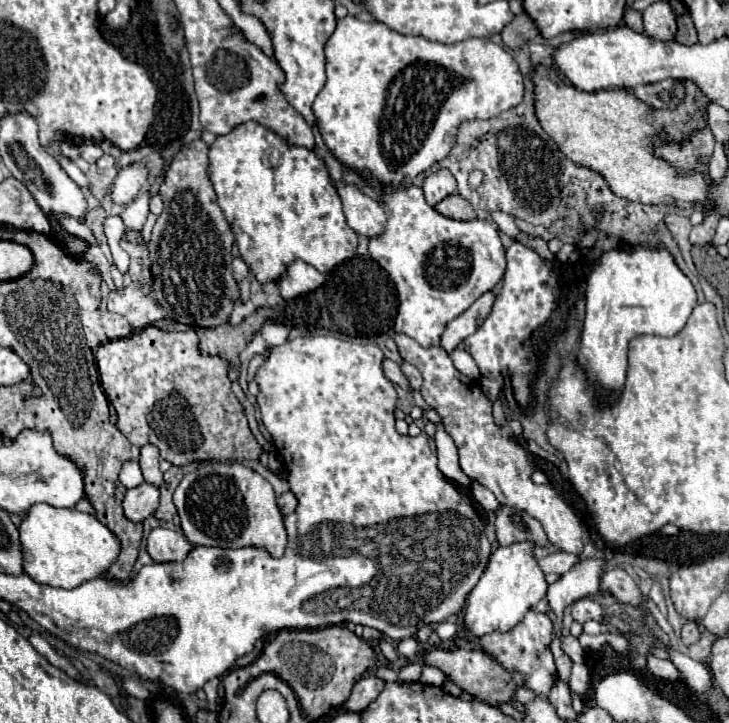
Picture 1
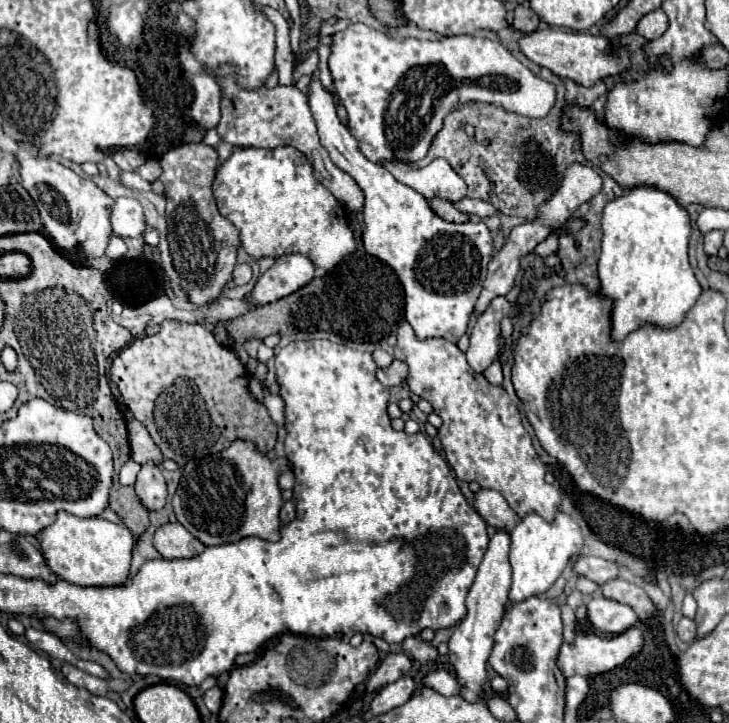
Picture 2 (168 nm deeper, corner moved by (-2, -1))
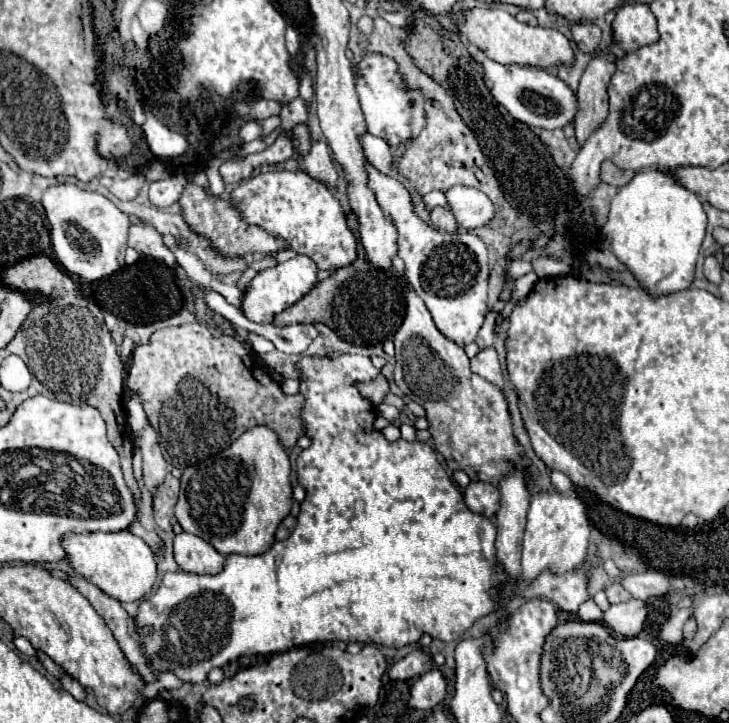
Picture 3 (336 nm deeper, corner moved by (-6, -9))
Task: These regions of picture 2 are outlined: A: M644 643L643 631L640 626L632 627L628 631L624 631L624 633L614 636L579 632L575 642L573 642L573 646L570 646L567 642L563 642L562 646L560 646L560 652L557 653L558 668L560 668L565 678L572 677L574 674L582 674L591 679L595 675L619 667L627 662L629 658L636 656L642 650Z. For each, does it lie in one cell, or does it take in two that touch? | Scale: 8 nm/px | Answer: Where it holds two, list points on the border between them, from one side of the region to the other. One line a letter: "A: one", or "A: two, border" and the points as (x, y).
A: one

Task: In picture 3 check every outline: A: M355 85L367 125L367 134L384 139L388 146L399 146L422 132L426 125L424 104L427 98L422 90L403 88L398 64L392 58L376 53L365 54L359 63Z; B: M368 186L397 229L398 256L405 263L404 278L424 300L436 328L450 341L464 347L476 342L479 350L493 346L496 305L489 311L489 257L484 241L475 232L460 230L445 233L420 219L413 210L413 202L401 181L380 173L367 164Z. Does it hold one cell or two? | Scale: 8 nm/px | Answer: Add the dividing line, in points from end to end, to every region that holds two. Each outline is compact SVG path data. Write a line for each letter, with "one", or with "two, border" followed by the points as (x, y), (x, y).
A: one
B: two, border (490, 311), (484, 317), (475, 341)

